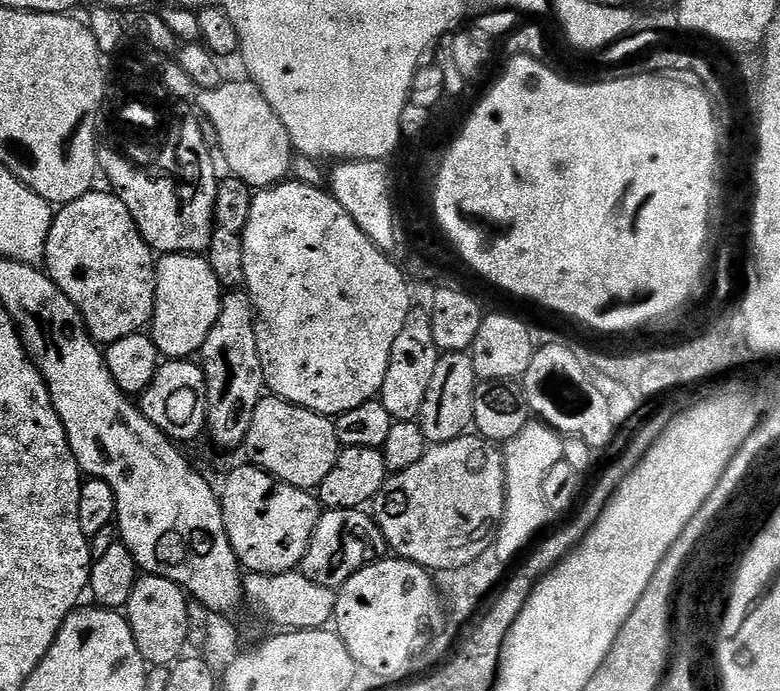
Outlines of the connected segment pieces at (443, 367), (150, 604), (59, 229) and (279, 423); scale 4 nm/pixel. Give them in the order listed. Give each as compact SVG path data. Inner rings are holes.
M445 352L441 355L434 378L430 378L430 390L426 390L426 402L418 417L420 429L426 434L429 445L450 442L465 435L473 427L474 390L478 377L471 355L465 352Z
M144 574L137 579L130 594L126 615L130 630L134 634L134 642L138 642L138 650L149 665L171 666L185 655L189 647L190 630L188 599L184 589L161 576Z
M93 190L55 213L44 251L43 267L48 277L74 302L88 335L101 346L118 342L128 335L143 333L152 323L156 297L157 257L136 228L130 210L111 191Z
M271 394L265 395L258 402L242 448L244 452L248 451L247 459L255 467L290 486L309 490L319 489L322 478L330 474L342 451L336 425L329 417L280 400Z

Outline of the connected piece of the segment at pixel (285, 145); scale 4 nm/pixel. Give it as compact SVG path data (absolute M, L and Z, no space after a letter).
M229 79L215 90L201 91L198 96L199 115L212 123L216 131L214 144L218 152L220 147L228 172L248 184L252 190L272 188L289 179L294 159L292 139L286 126L282 126L282 118L274 114L272 103L266 102L258 85L253 84L251 79L243 79Z

